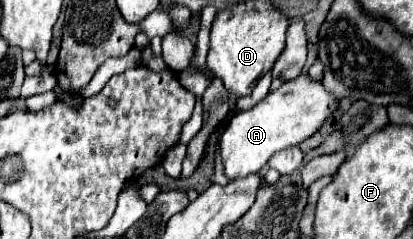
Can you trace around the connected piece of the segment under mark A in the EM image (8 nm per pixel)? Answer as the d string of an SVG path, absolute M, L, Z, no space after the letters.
M299 74L297 78L285 82L279 90L269 92L267 98L263 98L251 110L235 114L227 124L219 142L225 176L245 178L247 174L259 172L275 152L281 152L283 148L289 146L297 146L299 142L315 134L323 124L323 120L337 106L339 100L329 92L325 92L321 82L311 82L307 74Z

